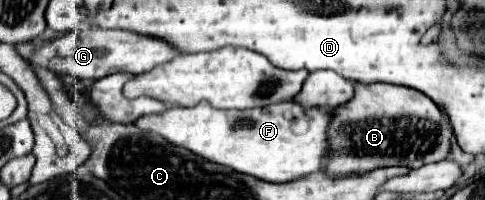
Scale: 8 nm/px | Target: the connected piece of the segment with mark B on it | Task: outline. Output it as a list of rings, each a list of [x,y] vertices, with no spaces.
[[[354,81],[354,97],[332,109],[326,133],[330,151],[324,157],[324,173],[354,175],[390,165],[416,169],[446,159],[452,129],[442,119],[436,103],[422,91],[390,83]]]

